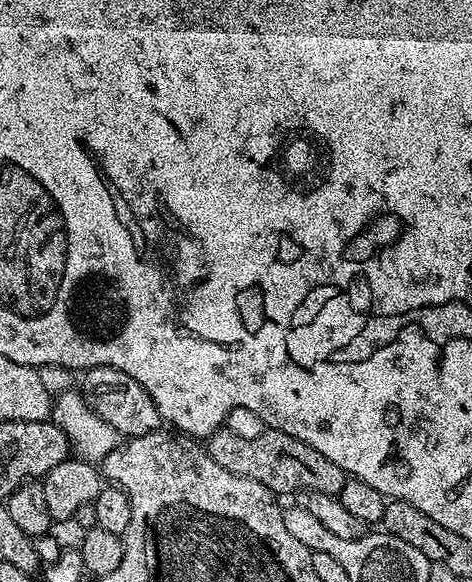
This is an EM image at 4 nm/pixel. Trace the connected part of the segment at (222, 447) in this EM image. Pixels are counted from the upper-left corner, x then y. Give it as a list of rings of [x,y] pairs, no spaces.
[[[221,427],[213,435],[207,436],[206,450],[222,469],[230,469],[230,473],[238,473],[238,477],[250,477],[250,481],[258,481],[258,485],[266,485],[277,496],[283,497],[291,491],[303,493],[326,493],[339,496],[346,478],[344,470],[334,461],[322,457],[318,449],[310,449],[306,441],[298,441],[298,437],[290,437],[290,433],[265,429],[262,437],[243,438],[230,433],[228,427]]]

